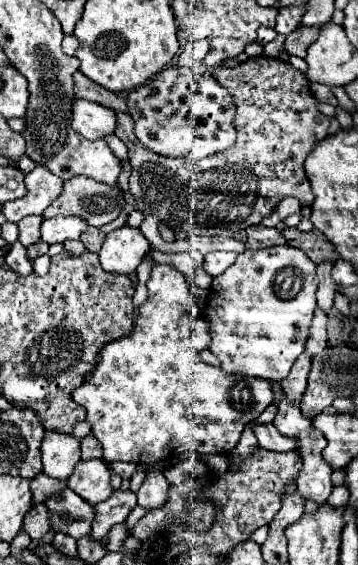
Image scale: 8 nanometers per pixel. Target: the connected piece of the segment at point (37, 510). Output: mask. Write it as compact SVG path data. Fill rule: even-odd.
M39 502L39 504L35 504L29 510L29 514L25 516L25 522L23 522L23 530L33 540L41 540L51 530L51 524L49 524L49 508L45 508L45 502Z

